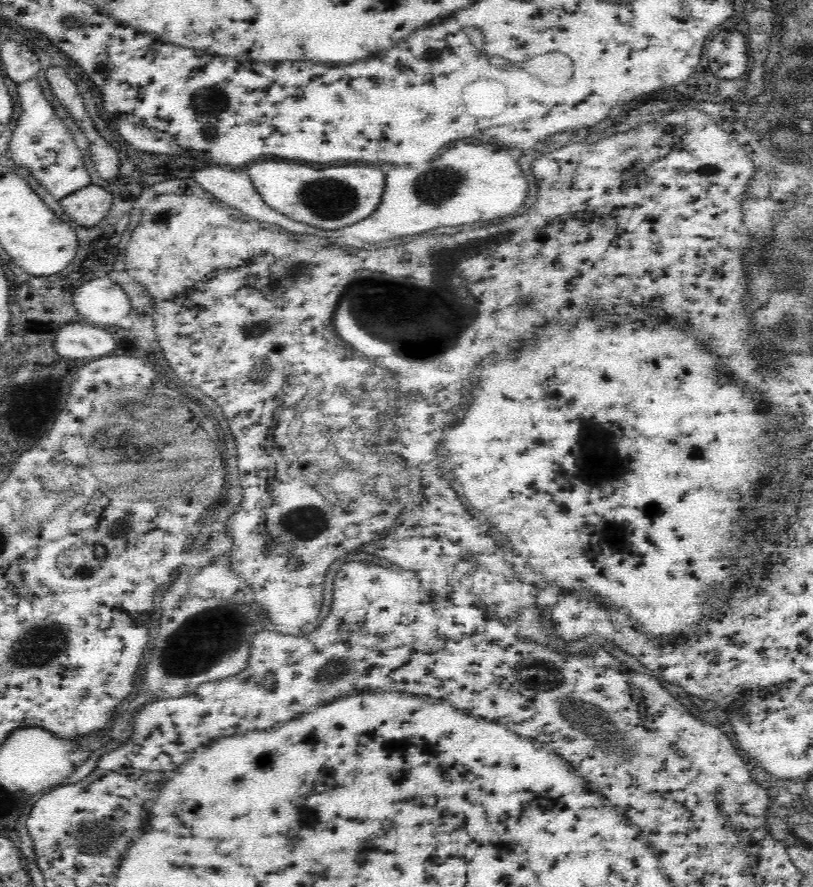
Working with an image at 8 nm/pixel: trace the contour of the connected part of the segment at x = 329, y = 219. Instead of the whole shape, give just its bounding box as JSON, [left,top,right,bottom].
[248,162,385,230]

